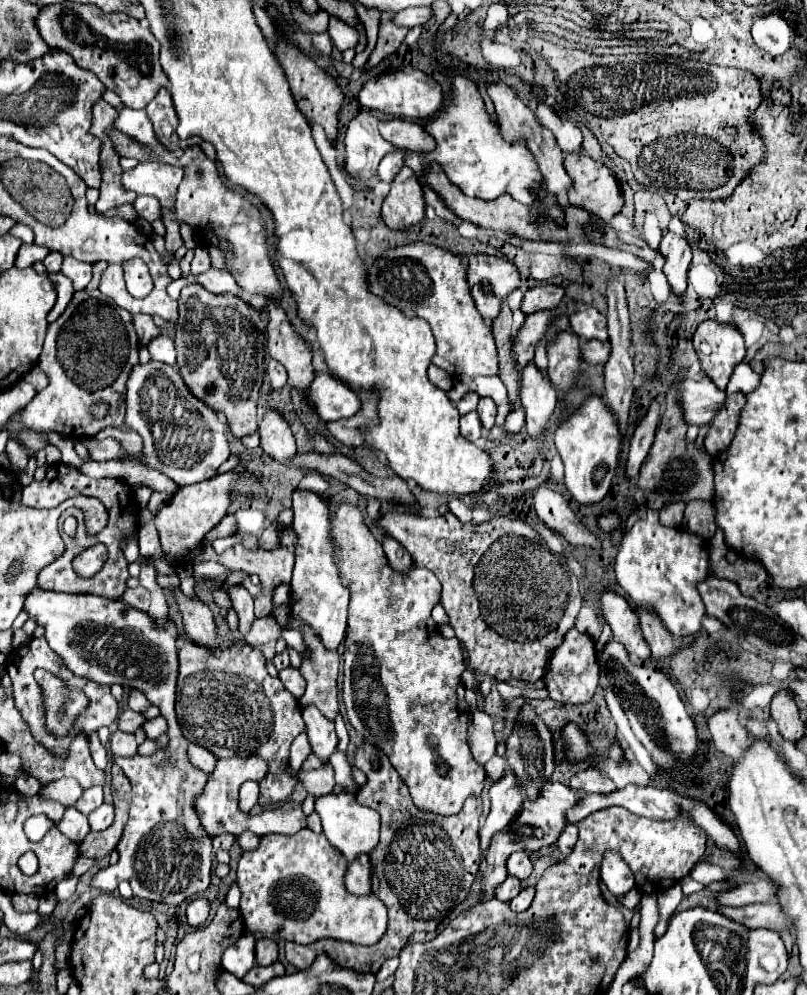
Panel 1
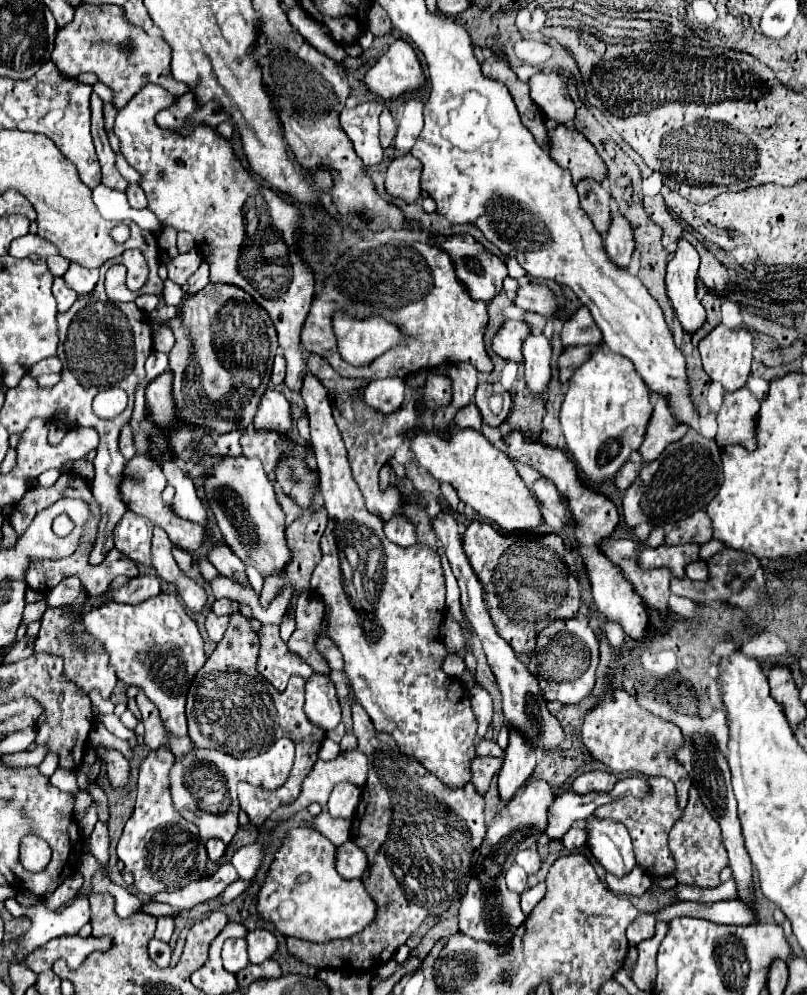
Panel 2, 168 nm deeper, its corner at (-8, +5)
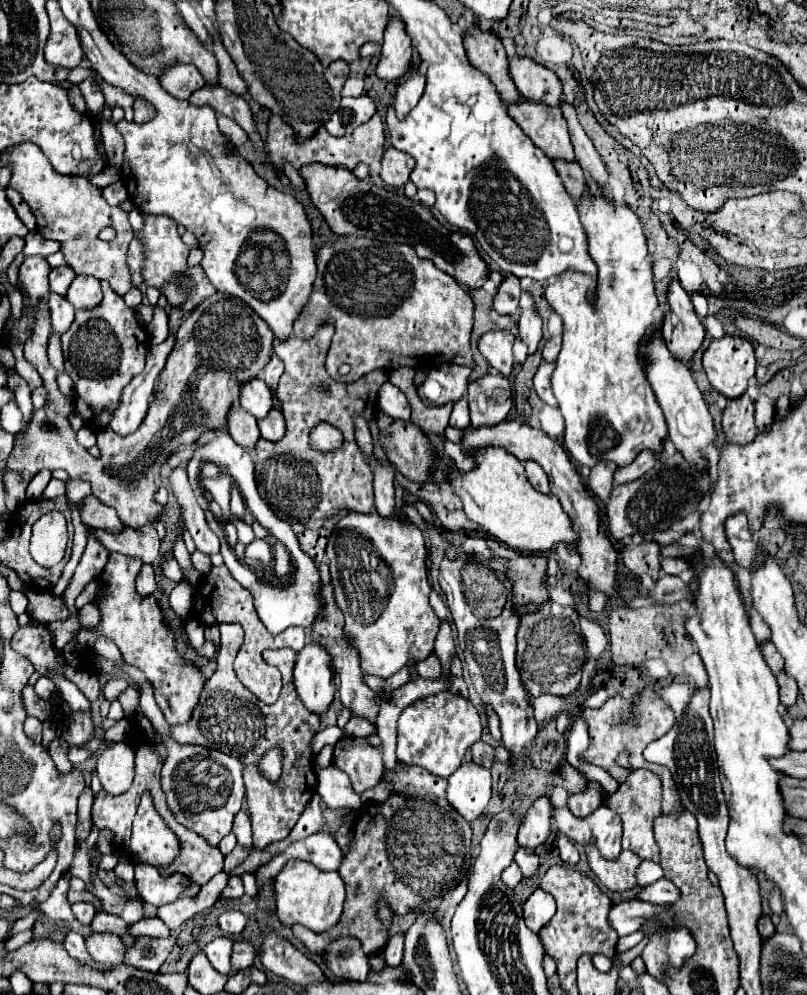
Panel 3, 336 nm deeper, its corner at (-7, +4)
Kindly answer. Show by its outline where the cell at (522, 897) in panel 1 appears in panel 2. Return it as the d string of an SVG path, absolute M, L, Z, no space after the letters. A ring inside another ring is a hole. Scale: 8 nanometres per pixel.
M540 882L540 884L536 884L536 886L528 888L528 890L524 890L522 896L520 896L522 912L524 912L524 914L530 914L530 910L534 910L534 906L542 900L544 894L546 894L546 884L544 884L544 882Z

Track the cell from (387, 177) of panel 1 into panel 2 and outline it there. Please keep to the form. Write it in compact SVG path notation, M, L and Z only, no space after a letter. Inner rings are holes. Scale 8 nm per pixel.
M418 98L414 100L408 100L404 104L404 114L400 118L400 128L398 128L398 134L396 134L396 152L398 154L408 154L410 148L414 146L416 138L420 136L420 130L422 130L422 102Z

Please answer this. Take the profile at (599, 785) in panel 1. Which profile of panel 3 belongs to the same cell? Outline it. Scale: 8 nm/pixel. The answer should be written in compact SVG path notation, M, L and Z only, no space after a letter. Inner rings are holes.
M591 781L585 789L585 793L579 795L569 795L569 809L575 817L587 817L589 813L593 813L597 807L601 807L603 803L603 795L601 795L601 785Z

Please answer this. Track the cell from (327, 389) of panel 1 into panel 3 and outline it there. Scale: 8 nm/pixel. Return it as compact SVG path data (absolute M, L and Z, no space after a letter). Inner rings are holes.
M389 381L383 383L383 387L379 391L379 405L393 419L407 421L411 417L411 407L409 407L407 397L395 385L391 385Z

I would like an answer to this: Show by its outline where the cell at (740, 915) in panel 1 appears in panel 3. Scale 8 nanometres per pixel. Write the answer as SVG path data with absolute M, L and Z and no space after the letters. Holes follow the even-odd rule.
M631 899L631 901L621 901L621 903L615 903L609 911L609 925L617 931L617 935L629 935L629 933L635 933L641 929L641 925L657 915L657 913L665 913L667 907L663 905L651 905L651 903L643 903L643 901L637 901L637 899Z

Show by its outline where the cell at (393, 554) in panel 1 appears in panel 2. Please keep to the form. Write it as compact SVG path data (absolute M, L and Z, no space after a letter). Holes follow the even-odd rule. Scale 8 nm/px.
M402 512L398 514L398 518L392 518L390 522L384 524L384 532L388 536L390 542L398 544L398 546L414 546L416 544L416 532L414 532L414 524L410 522L410 518Z

